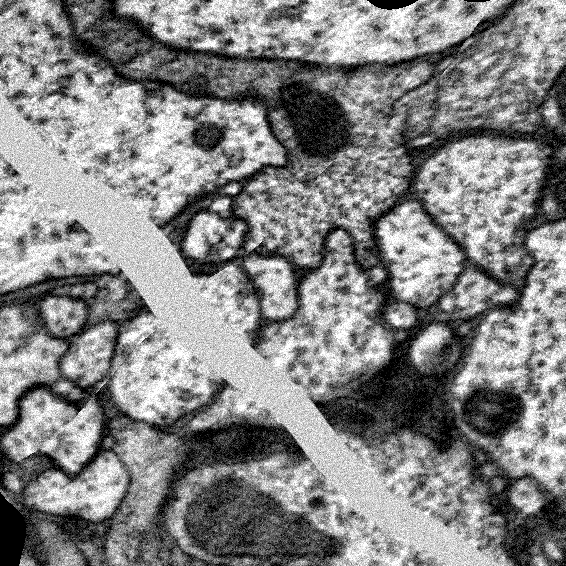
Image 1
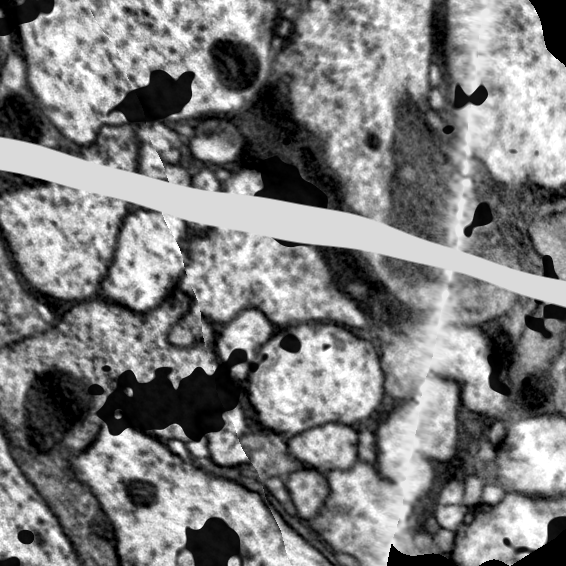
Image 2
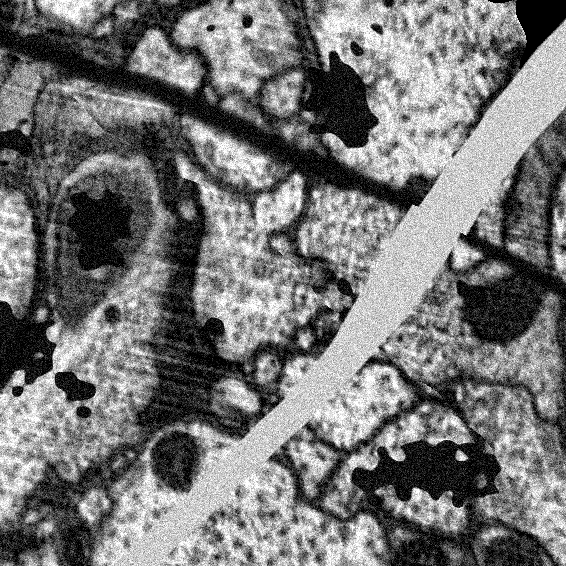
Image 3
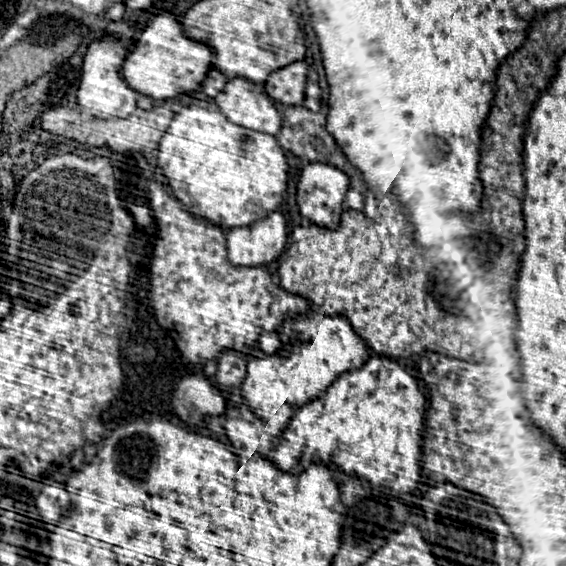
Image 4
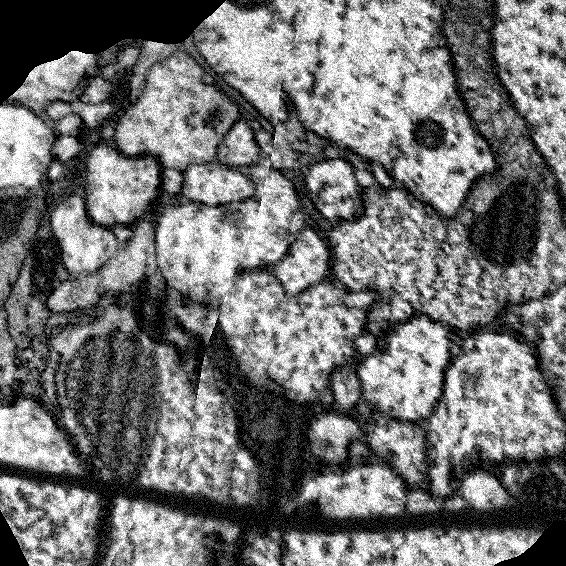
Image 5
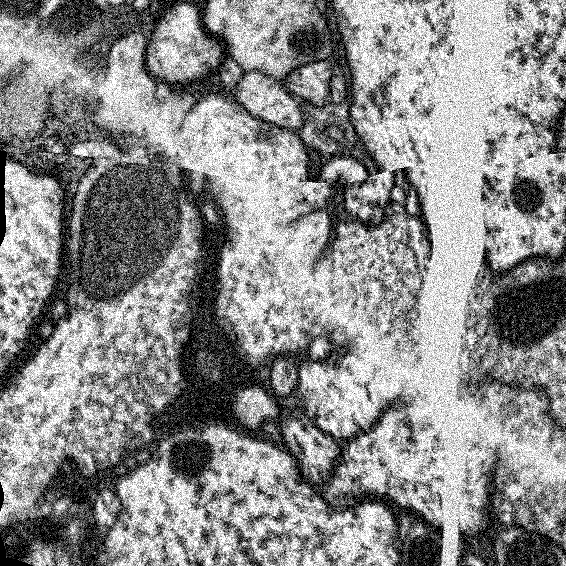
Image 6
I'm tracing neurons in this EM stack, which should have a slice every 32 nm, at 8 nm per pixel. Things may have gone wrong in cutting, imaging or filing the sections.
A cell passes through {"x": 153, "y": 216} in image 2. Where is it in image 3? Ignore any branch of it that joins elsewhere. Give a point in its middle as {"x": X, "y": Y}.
{"x": 345, "y": 409}

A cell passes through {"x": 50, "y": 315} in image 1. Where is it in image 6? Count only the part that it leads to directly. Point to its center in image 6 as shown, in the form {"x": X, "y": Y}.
{"x": 311, "y": 82}

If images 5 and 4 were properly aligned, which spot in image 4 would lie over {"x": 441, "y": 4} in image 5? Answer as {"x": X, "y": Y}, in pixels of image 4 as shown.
{"x": 512, "y": 47}

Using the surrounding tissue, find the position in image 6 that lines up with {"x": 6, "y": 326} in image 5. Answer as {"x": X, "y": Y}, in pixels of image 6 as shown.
{"x": 43, "y": 109}

